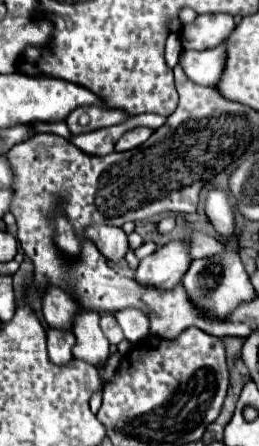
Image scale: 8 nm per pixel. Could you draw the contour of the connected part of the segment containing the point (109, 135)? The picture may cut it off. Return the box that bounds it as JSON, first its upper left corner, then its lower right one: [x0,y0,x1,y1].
[68,117,138,155]

